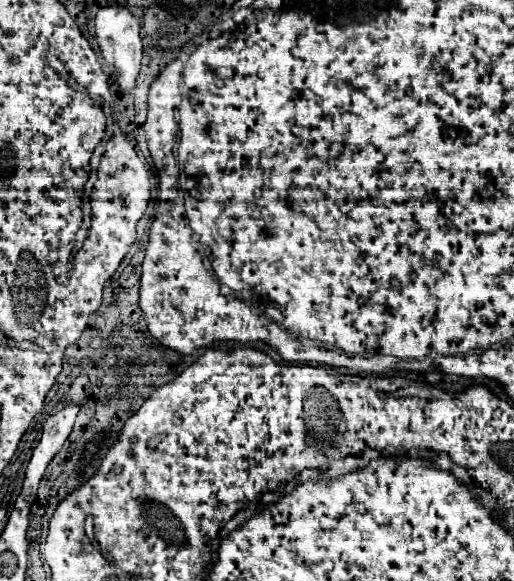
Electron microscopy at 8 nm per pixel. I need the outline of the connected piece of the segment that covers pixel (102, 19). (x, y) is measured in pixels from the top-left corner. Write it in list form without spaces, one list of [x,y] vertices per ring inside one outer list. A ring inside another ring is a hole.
[[[105,5],[97,11],[95,17],[95,25],[97,25],[97,41],[99,41],[99,49],[111,69],[111,77],[113,81],[119,85],[121,91],[129,91],[135,87],[137,75],[139,75],[139,67],[141,67],[141,35],[139,35],[139,21],[137,17],[121,5]]]

